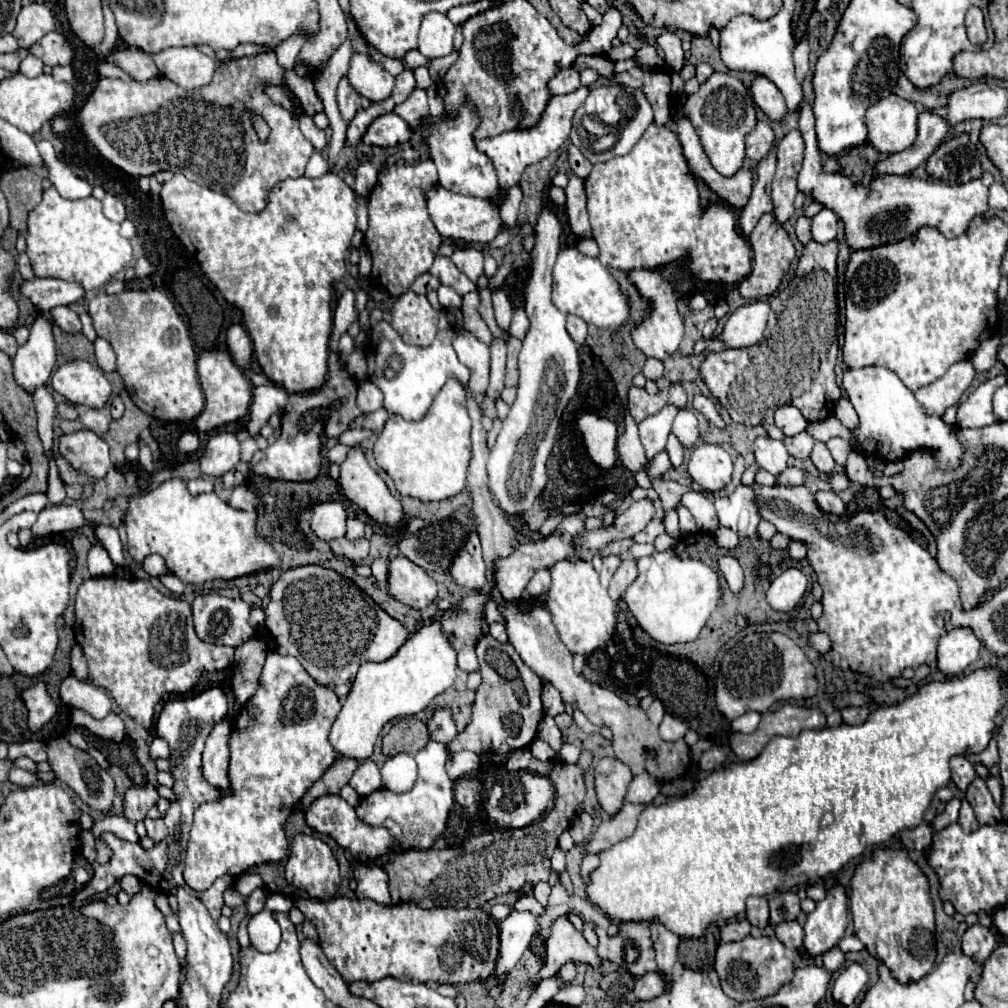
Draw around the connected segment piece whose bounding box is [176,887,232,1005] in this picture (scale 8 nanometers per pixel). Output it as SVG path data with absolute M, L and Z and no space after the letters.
M180 887L180 889L176 889L176 897L178 897L178 919L180 919L182 935L188 943L188 975L184 981L186 981L186 985L204 987L210 993L214 1005L218 1005L220 993L232 975L230 943L228 943L226 935L218 929L216 921L210 917L208 909L204 909L204 903L196 895L192 895L184 887Z

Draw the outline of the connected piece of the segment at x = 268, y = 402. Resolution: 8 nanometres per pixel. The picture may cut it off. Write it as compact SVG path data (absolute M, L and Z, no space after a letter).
M274 383L254 387L252 391L252 405L250 405L250 419L246 423L246 431L252 439L260 435L260 429L268 423L272 413L282 413L286 407L286 391L276 387Z

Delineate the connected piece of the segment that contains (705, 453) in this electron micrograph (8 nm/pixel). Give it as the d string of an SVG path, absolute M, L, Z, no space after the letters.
M702 443L692 449L688 473L704 491L712 493L730 483L732 459L720 445Z

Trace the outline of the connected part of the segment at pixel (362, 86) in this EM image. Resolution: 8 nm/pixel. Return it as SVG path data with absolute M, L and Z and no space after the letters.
M352 53L346 77L350 85L370 101L382 101L394 89L394 77L378 63L374 63L366 53Z

